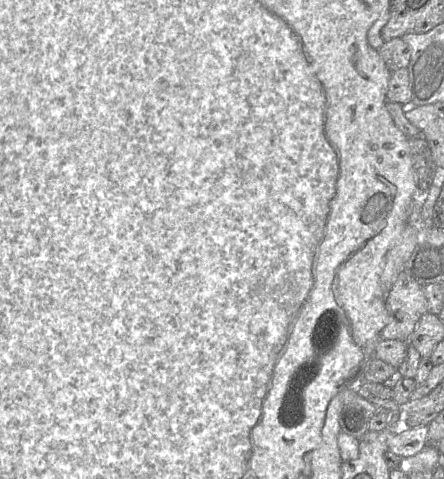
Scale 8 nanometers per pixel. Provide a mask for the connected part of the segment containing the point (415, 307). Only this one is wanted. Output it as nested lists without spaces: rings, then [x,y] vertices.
[[[402,271],[386,294],[386,308],[389,313],[389,322],[381,331],[381,339],[408,342],[420,317],[428,312],[423,286],[407,272]]]

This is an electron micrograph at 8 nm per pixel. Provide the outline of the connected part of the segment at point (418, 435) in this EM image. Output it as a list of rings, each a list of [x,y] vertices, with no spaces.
[[[398,427],[388,440],[388,449],[394,454],[408,459],[427,446],[428,427]]]

